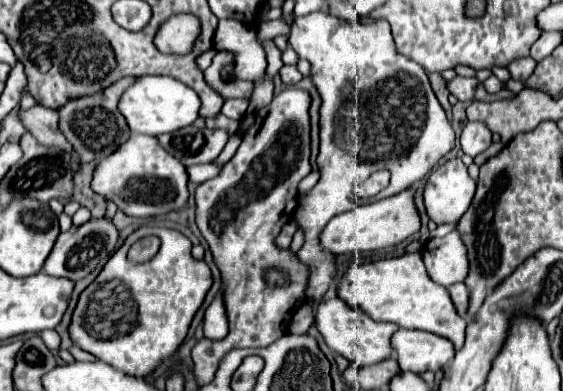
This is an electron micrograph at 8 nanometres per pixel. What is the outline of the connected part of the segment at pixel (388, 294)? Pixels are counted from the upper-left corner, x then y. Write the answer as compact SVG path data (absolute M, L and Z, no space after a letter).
M404 253L400 257L370 263L352 261L336 285L336 295L352 309L360 307L374 321L390 321L404 329L422 329L436 333L450 339L454 351L458 351L464 343L464 331L468 323L456 315L456 309L448 299L448 291L428 279L420 253Z

